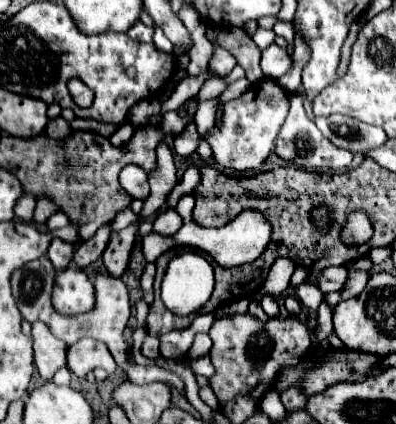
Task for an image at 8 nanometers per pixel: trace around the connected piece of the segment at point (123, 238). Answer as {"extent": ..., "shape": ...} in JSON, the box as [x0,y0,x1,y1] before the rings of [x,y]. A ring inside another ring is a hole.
{"extent":[101,225,137,277],"shape":[[[131,225],[127,229],[111,233],[111,241],[109,241],[109,245],[101,257],[105,269],[109,271],[111,277],[123,275],[127,261],[129,261],[129,251],[135,243],[135,237],[137,237],[137,225]]]}

